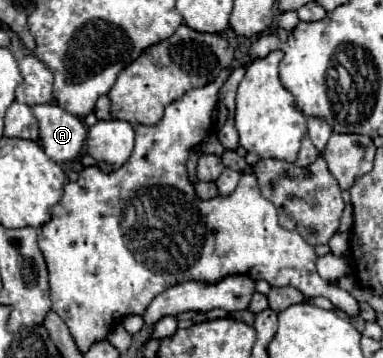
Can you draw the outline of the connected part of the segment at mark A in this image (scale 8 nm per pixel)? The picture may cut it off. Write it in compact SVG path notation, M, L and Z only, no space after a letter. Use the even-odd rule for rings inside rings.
M56 103L34 105L34 117L40 125L40 143L54 163L70 163L78 157L86 141L86 125Z

